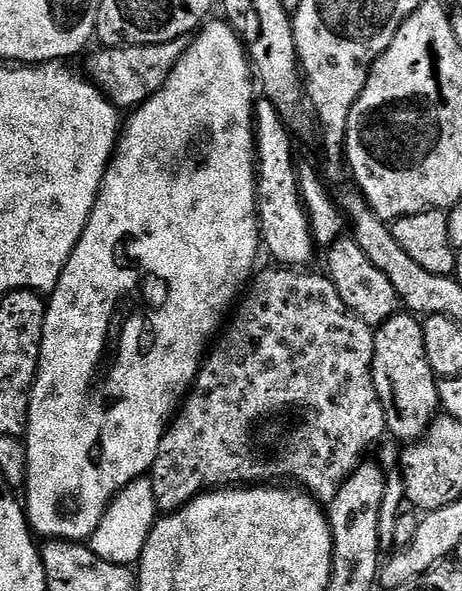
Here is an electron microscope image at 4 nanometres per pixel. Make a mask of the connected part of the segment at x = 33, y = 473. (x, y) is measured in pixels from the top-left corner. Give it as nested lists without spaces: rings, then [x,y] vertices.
[[[209,20],[191,38],[188,50],[178,59],[177,65],[170,71],[161,89],[127,114],[112,160],[108,163],[108,170],[104,172],[104,182],[100,184],[96,202],[90,211],[90,219],[82,231],[82,239],[78,239],[55,289],[47,298],[40,344],[40,366],[36,372],[36,382],[32,385],[32,396],[28,399],[26,430],[28,446],[26,516],[29,526],[41,538],[87,542],[98,527],[98,523],[102,523],[104,512],[107,511],[112,498],[122,492],[129,483],[143,478],[151,470],[164,432],[172,424],[182,402],[195,385],[196,376],[200,374],[200,366],[205,360],[210,342],[225,324],[224,312],[228,308],[229,310],[233,308],[234,302],[241,296],[242,290],[249,284],[257,268],[256,252],[261,252],[262,242],[260,218],[256,212],[257,164],[254,96],[252,97],[254,66],[245,42],[244,45],[240,42],[241,34],[233,29],[227,20],[219,20]]]

